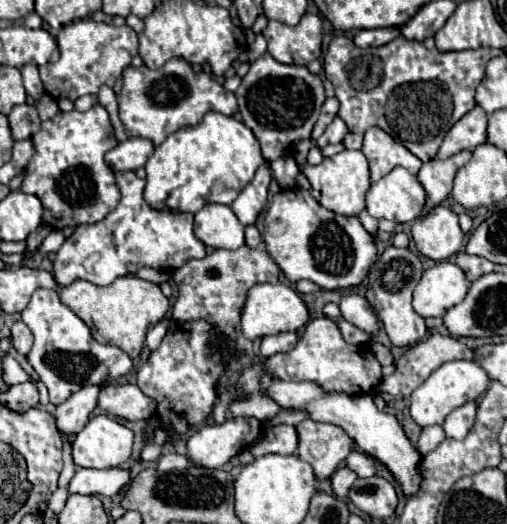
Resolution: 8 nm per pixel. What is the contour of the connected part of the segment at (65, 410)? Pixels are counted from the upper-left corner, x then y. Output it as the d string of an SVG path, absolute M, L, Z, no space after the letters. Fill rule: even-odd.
M85 385L79 389L79 393L73 393L67 401L57 405L55 419L61 435L79 433L87 425L91 413L97 407L97 399L103 387L105 385Z

